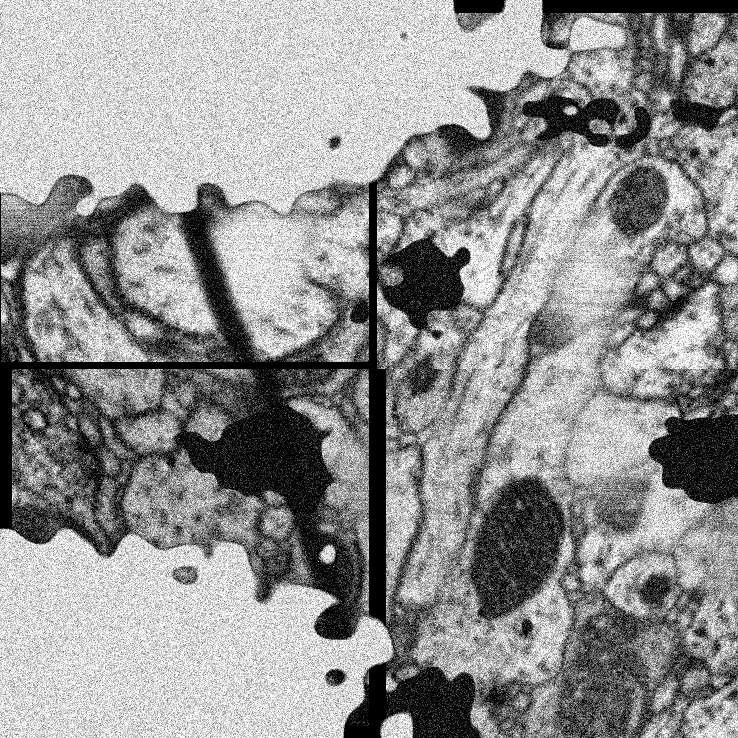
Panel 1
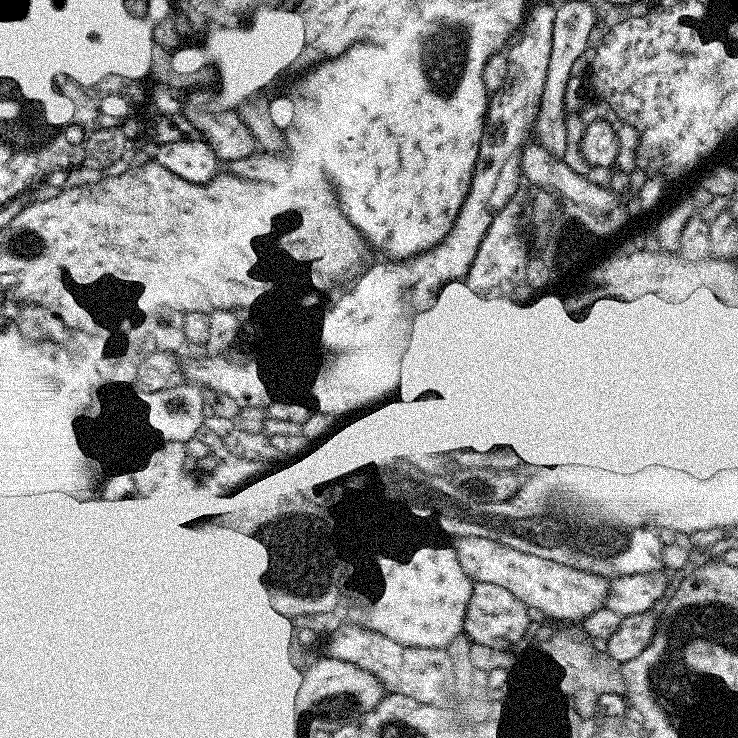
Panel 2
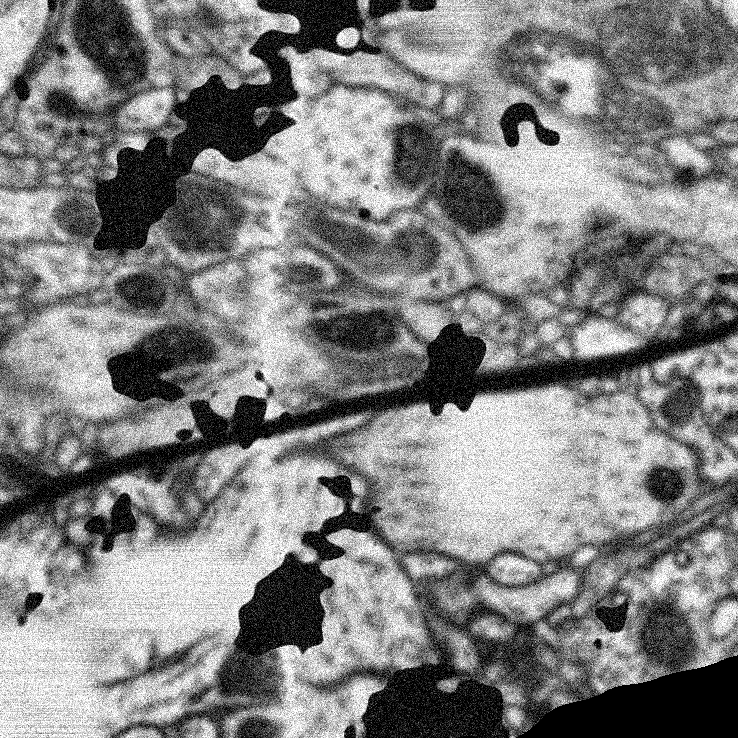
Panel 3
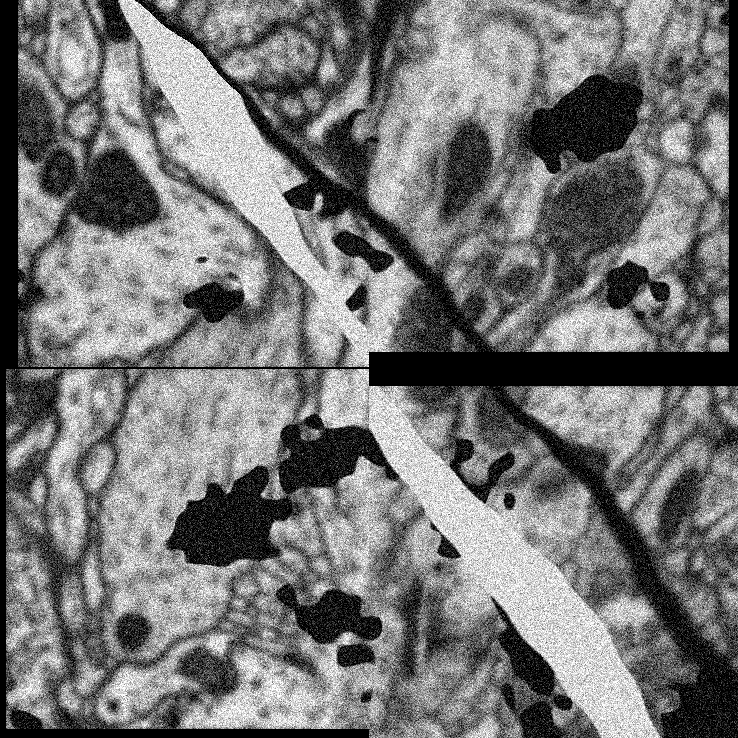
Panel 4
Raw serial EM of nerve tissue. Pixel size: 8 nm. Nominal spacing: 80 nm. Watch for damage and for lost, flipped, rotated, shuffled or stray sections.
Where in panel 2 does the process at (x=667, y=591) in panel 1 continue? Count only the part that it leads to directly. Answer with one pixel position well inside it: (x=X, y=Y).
(x=330, y=695)

